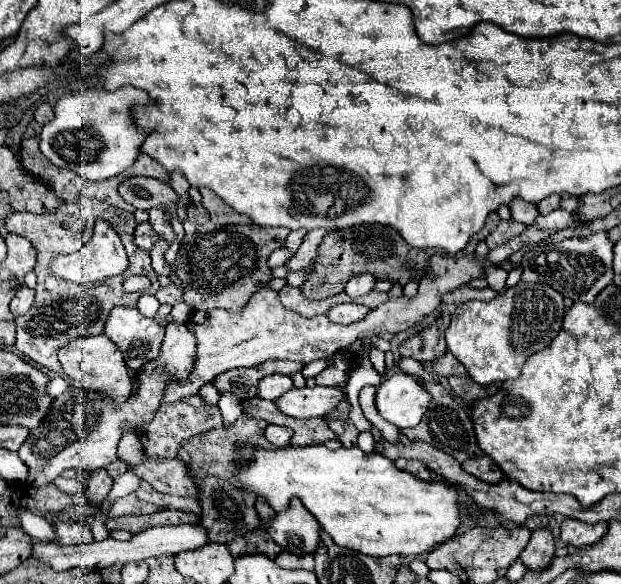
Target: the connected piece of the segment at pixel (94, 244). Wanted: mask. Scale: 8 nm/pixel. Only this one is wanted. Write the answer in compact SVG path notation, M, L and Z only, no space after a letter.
M106 221L96 223L94 237L90 239L90 243L82 245L76 253L60 255L52 263L52 273L54 275L58 275L62 279L70 279L70 281L80 283L80 285L98 283L98 281L104 281L108 277L122 275L126 269L128 269L128 255L124 251L124 245L120 243L120 235L116 235L116 231Z

